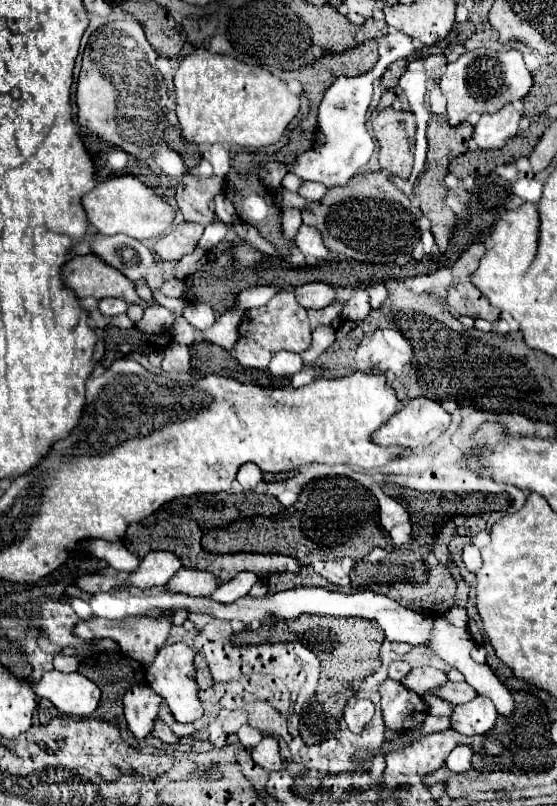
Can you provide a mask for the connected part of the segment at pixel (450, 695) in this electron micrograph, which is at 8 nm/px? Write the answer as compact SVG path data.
M450 682L450 684L444 684L444 688L436 688L436 690L430 690L430 692L438 694L440 698L444 698L444 700L456 704L456 706L464 704L464 702L470 702L476 696L476 690L466 682L462 682L462 684Z

